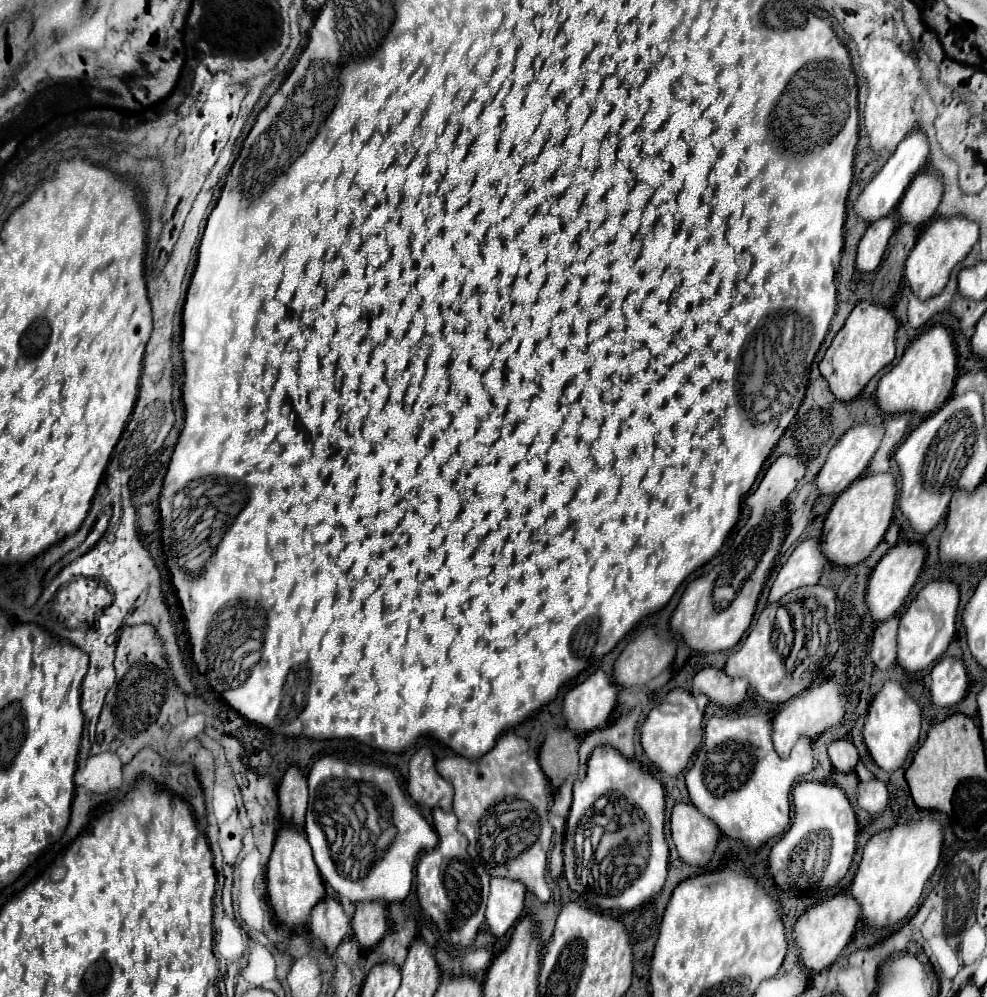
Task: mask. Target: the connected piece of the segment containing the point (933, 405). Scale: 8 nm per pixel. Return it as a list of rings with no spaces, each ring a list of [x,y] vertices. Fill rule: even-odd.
[[[936,324],[910,342],[898,364],[880,378],[876,388],[876,400],[882,412],[898,414],[916,410],[920,414],[932,414],[950,398],[958,376],[958,356],[954,340],[944,324]]]

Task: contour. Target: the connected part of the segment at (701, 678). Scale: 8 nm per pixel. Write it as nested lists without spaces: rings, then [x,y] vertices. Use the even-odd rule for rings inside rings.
[[[706,666],[698,670],[694,676],[694,688],[692,694],[706,694],[712,702],[734,708],[746,698],[748,692],[748,680],[744,678],[730,678],[724,670],[716,670],[712,666]]]

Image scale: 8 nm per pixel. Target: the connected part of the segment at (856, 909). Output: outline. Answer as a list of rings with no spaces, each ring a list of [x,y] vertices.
[[[844,892],[834,894],[832,898],[822,900],[814,904],[810,910],[806,910],[794,926],[796,946],[798,946],[800,962],[804,964],[804,968],[812,972],[820,972],[828,968],[840,956],[842,948],[852,938],[858,916],[860,916],[860,904],[852,898],[852,894],[844,894]]]

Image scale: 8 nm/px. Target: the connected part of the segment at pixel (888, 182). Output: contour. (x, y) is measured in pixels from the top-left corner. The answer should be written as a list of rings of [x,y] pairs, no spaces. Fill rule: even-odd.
[[[914,128],[896,148],[896,152],[890,156],[890,160],[884,164],[884,168],[872,178],[872,182],[864,188],[864,192],[858,196],[856,200],[856,210],[860,210],[860,216],[868,222],[874,222],[876,218],[884,218],[884,214],[894,212],[894,208],[898,206],[906,186],[910,184],[910,180],[920,174],[926,164],[928,164],[928,154],[930,154],[930,144],[928,138],[924,134],[922,128]]]

